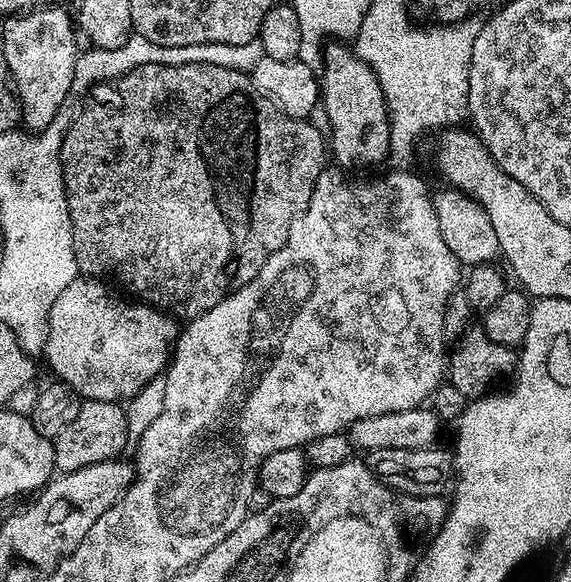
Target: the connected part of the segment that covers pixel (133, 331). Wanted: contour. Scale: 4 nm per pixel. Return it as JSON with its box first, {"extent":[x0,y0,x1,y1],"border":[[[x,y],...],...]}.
{"extent":[42,275,178,403],"border":[[[84,275],[72,281],[70,287],[66,287],[66,291],[54,299],[42,357],[56,372],[55,380],[70,386],[81,398],[128,403],[167,370],[178,336],[178,325],[167,312],[147,303],[131,305],[128,301],[119,301],[104,285],[107,284],[103,280]]]}

